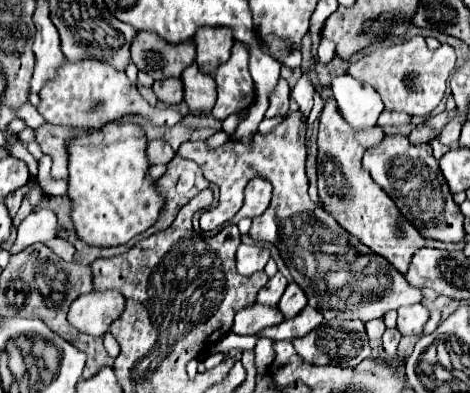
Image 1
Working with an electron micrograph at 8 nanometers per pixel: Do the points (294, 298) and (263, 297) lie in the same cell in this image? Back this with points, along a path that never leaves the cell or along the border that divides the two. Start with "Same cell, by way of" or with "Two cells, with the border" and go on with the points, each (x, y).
Two cells, with the border (278, 306), (279, 300), (282, 298), (282, 295), (284, 294), (284, 291), (286, 290), (286, 287), (289, 285), (290, 281)

